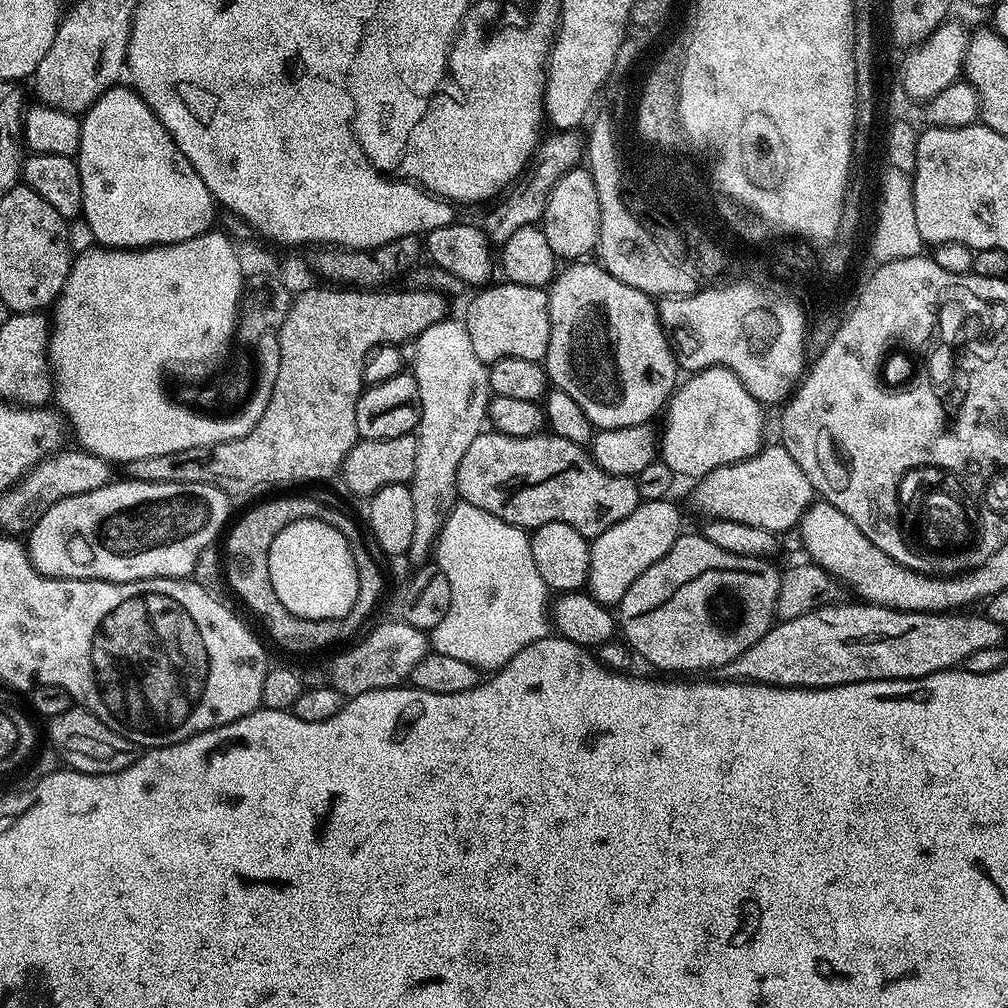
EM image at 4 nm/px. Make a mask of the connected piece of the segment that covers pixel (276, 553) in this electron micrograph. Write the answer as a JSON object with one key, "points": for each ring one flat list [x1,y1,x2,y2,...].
{"points":[[299,520,286,526,286,530,282,530,282,534,274,538,274,542,270,542,270,558,268,559,270,582,274,594,278,594,278,602,282,602,282,606,286,606,290,614,303,620,313,622,341,620,350,609,356,607,360,585,360,568,358,560,356,564,355,558,352,557,352,548,350,541,342,538,342,534,334,530,334,526,326,526,326,522]]}

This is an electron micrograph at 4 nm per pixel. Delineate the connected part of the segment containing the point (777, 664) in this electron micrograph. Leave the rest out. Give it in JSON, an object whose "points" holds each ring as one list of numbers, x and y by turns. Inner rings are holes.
{"points":[[837,602,793,620,773,623,771,630,746,654,738,654,734,662,715,669,717,681,726,684,751,682,771,688,833,688,843,684,857,684,871,680,917,680,935,672,956,670,974,650,990,650,990,646,1004,644,1005,625,994,622,987,614,945,614,942,612,899,612,883,608,881,604]]}

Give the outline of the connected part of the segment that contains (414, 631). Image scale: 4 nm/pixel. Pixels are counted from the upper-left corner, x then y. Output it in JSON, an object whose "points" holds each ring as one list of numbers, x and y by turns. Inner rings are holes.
{"points":[[403,620,384,622,378,625,358,646,340,653,328,670,331,687,339,690,346,698,368,693,370,690,395,688,403,685,417,664,430,651,429,635,418,627]]}

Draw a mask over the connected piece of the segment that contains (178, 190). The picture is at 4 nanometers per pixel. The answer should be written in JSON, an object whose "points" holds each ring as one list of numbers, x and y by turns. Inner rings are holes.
{"points":[[120,87,107,88,93,104,88,105,87,112,83,113,80,120,80,151,76,153,74,159,82,178,82,202,84,203,82,220,88,223,88,228,92,231,93,238,96,239,95,243,106,248,139,250,154,248,159,244,181,244,190,238,201,236,203,232,207,232,213,227,212,219,215,218,216,211,218,211,210,190,206,190,206,182,202,182,202,178,198,178,198,170,194,170,194,166,190,166,190,158,186,158,186,154,182,154,182,150,178,150,174,138,150,110,148,103,131,87]]}

